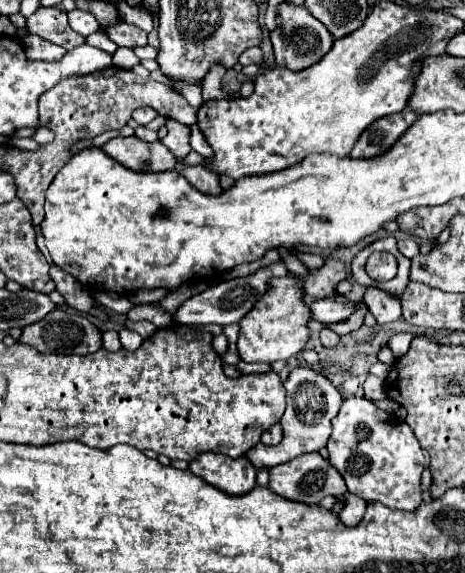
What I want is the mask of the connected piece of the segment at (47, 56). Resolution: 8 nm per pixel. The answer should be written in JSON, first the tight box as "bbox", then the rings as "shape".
{"bbox":[23,36,59,62],"shape":[[[25,36],[23,48],[27,58],[33,58],[33,60],[49,60],[49,62],[59,60],[59,46],[51,42],[43,42],[41,38],[35,38],[35,36]]]}

